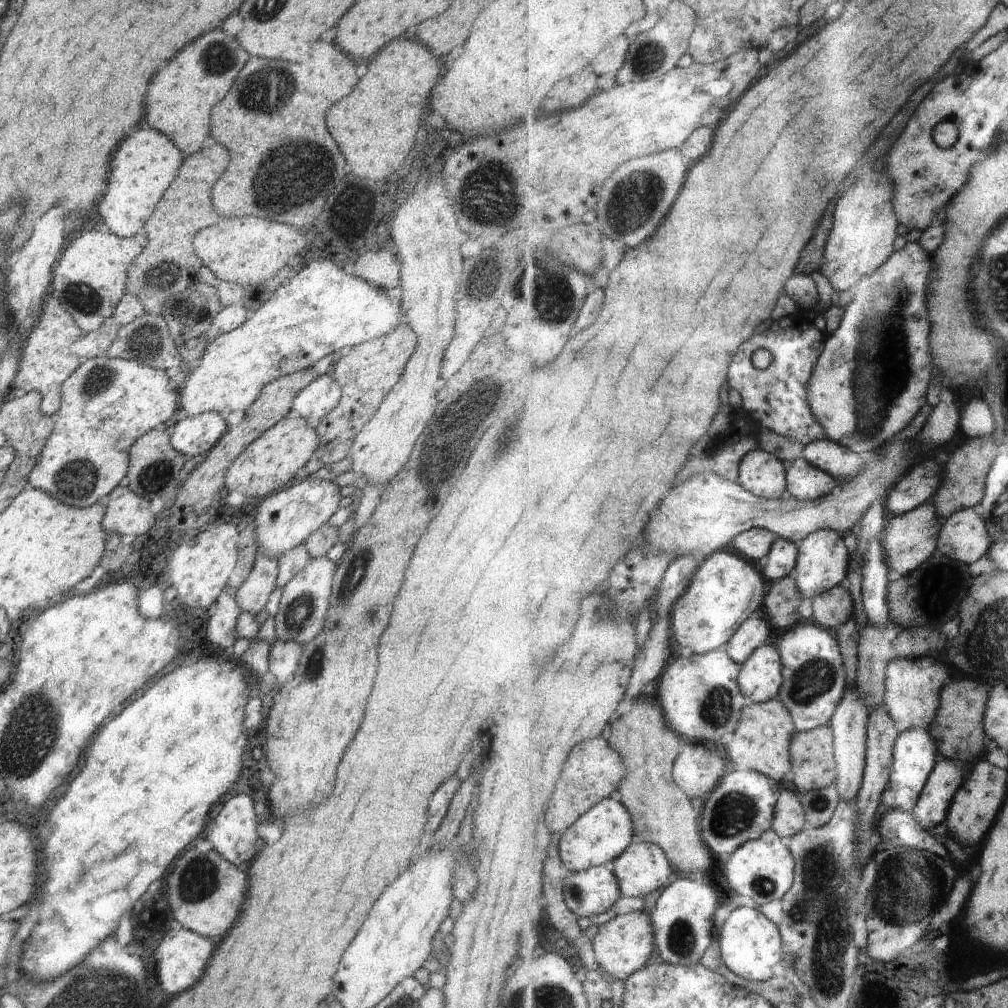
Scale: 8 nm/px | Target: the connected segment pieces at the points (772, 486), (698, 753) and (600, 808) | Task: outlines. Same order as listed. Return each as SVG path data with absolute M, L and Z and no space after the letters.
M762 448L745 456L738 481L762 498L781 499L789 494L788 470L784 461Z
M690 744L678 758L674 778L690 798L706 798L726 776L726 762L718 750Z
M610 797L570 826L570 830L562 836L560 846L569 872L584 872L600 865L612 866L637 841L632 815L623 801Z

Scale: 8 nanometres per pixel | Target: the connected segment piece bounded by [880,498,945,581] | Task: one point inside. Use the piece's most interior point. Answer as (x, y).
(912, 538)

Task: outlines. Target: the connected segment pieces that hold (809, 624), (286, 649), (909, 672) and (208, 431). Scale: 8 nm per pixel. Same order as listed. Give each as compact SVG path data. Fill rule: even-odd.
M813 620L803 621L783 636L778 648L785 666L780 700L792 712L798 732L817 729L818 724L828 724L850 686L836 631Z
M278 639L271 643L269 670L274 683L280 687L292 683L302 651L303 646L293 639L288 642Z
M928 654L928 658L900 656L889 663L885 706L901 733L922 726L930 727L936 720L936 706L940 708L940 692L945 688L946 680L948 670L942 662L934 660L934 654Z
M214 411L187 416L172 428L169 433L170 444L174 450L190 459L194 456L206 456L228 429L225 415Z

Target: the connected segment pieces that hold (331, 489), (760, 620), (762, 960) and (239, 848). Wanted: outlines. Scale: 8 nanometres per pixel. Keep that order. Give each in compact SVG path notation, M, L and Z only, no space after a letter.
M306 479L264 497L249 517L255 524L254 534L264 556L279 558L284 552L303 544L312 533L328 523L340 509L340 489L334 480Z
M760 614L758 618L743 622L736 636L726 646L730 656L743 665L764 644L769 642L774 627Z
M756 906L740 907L732 912L721 932L719 939L722 958L728 968L751 981L764 982L776 976L774 968L778 962L782 962L782 956L786 954L786 946L781 927L778 927L776 922L772 922L764 912L760 912Z
M236 794L233 798L228 798L222 806L222 810L216 814L215 818L207 819L205 824L204 835L210 842L212 848L230 864L240 866L244 862L251 862L257 855L254 850L256 842L261 842L256 834L260 818L256 816L254 810L254 800L246 794Z

